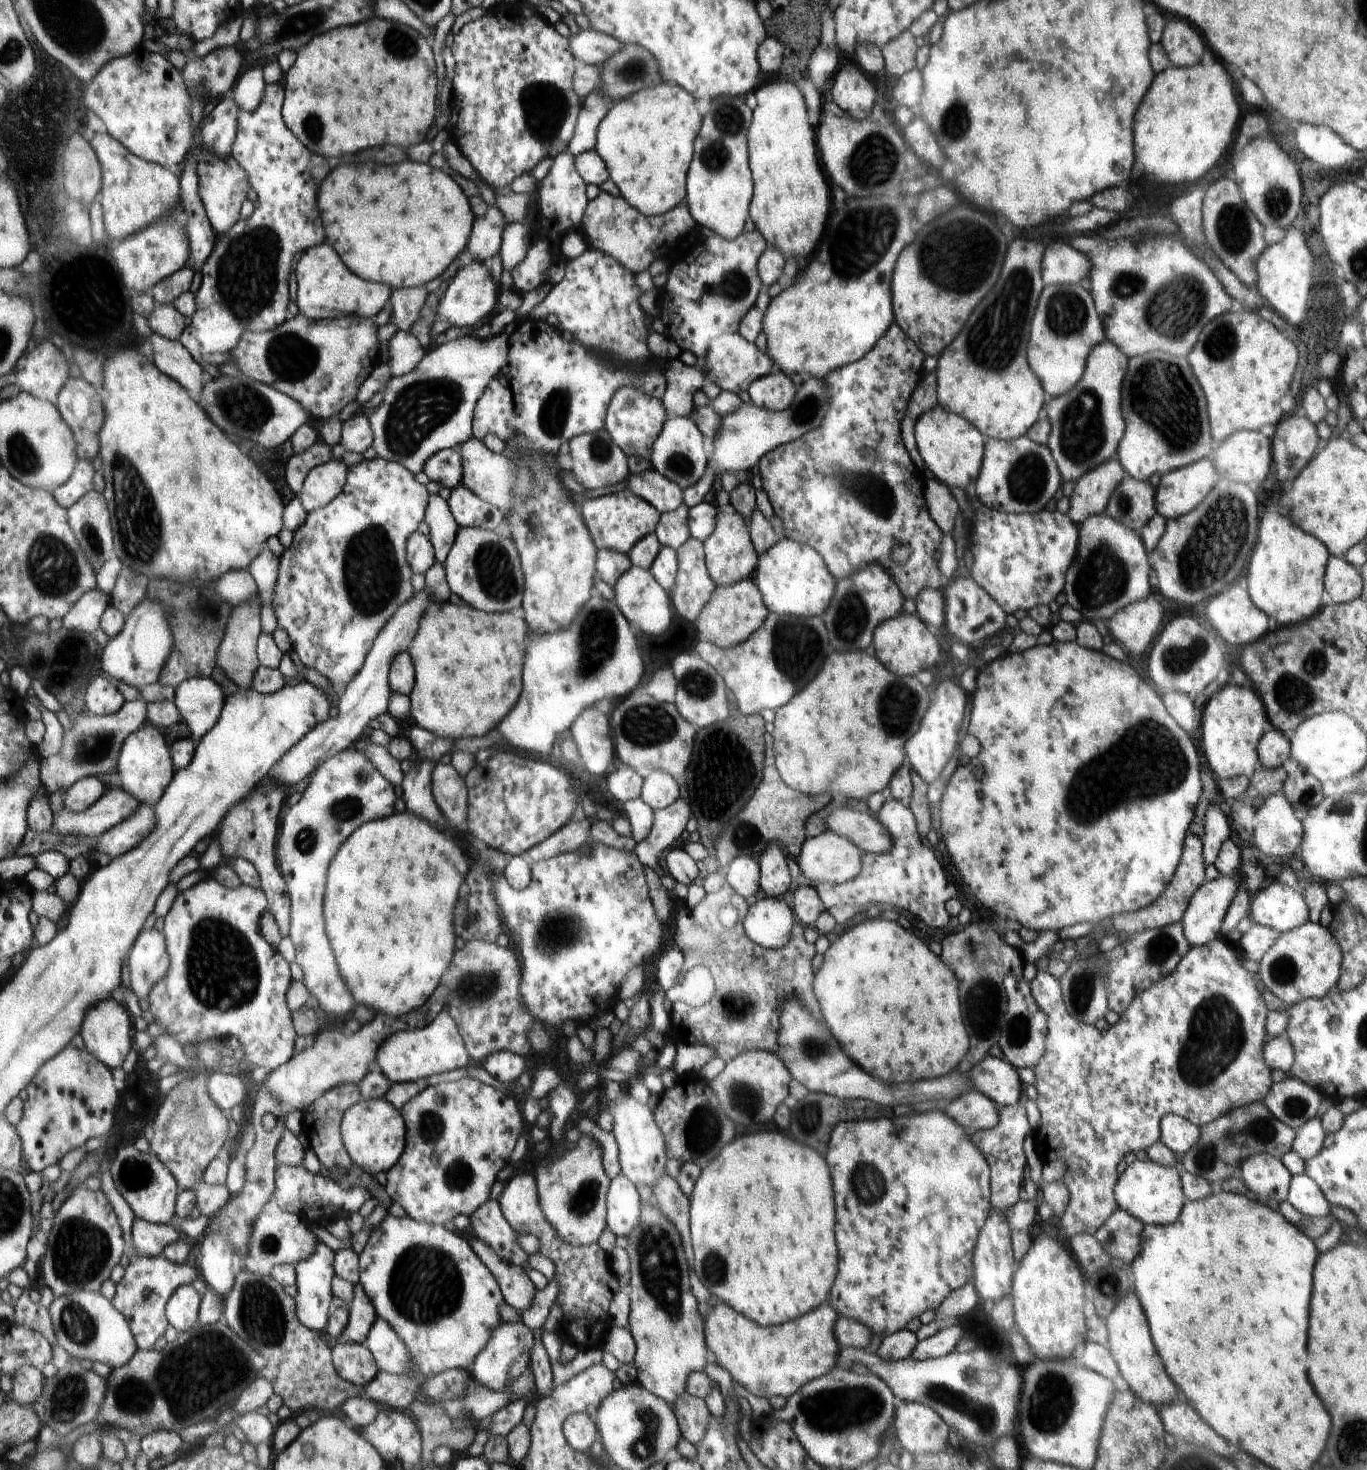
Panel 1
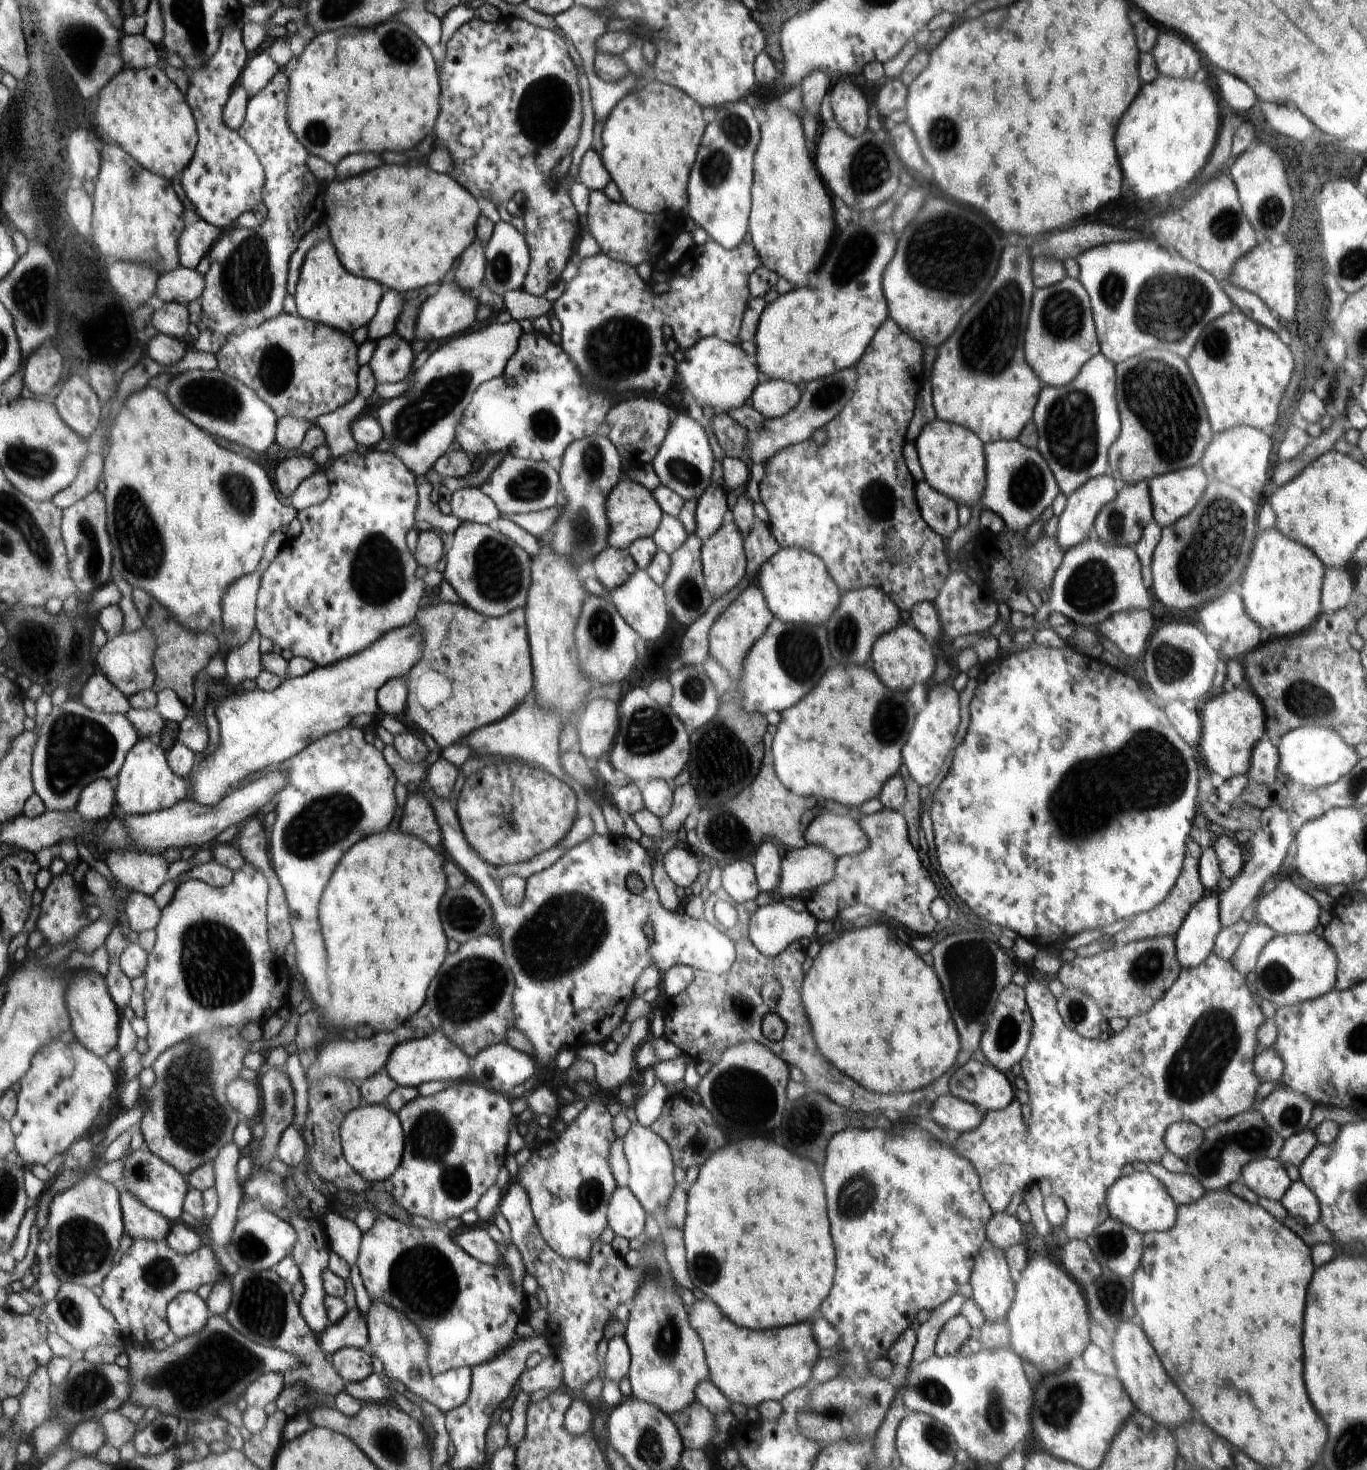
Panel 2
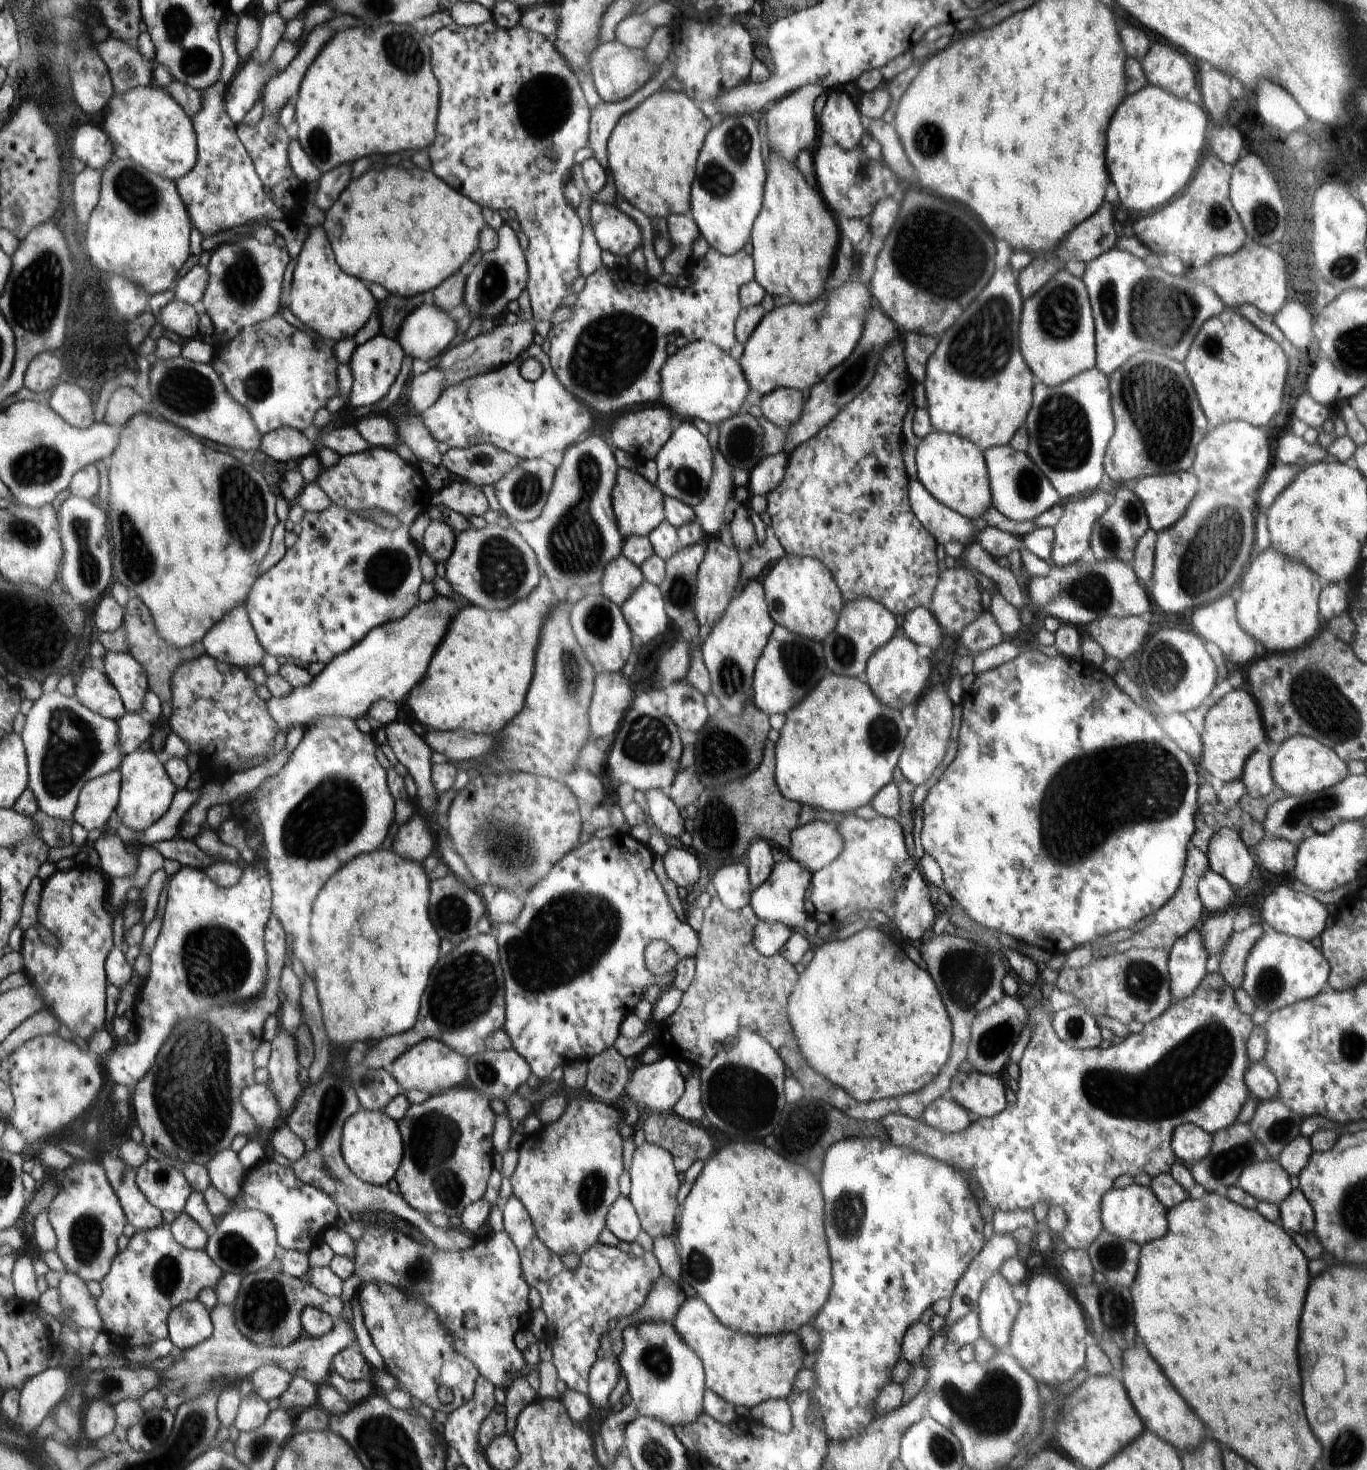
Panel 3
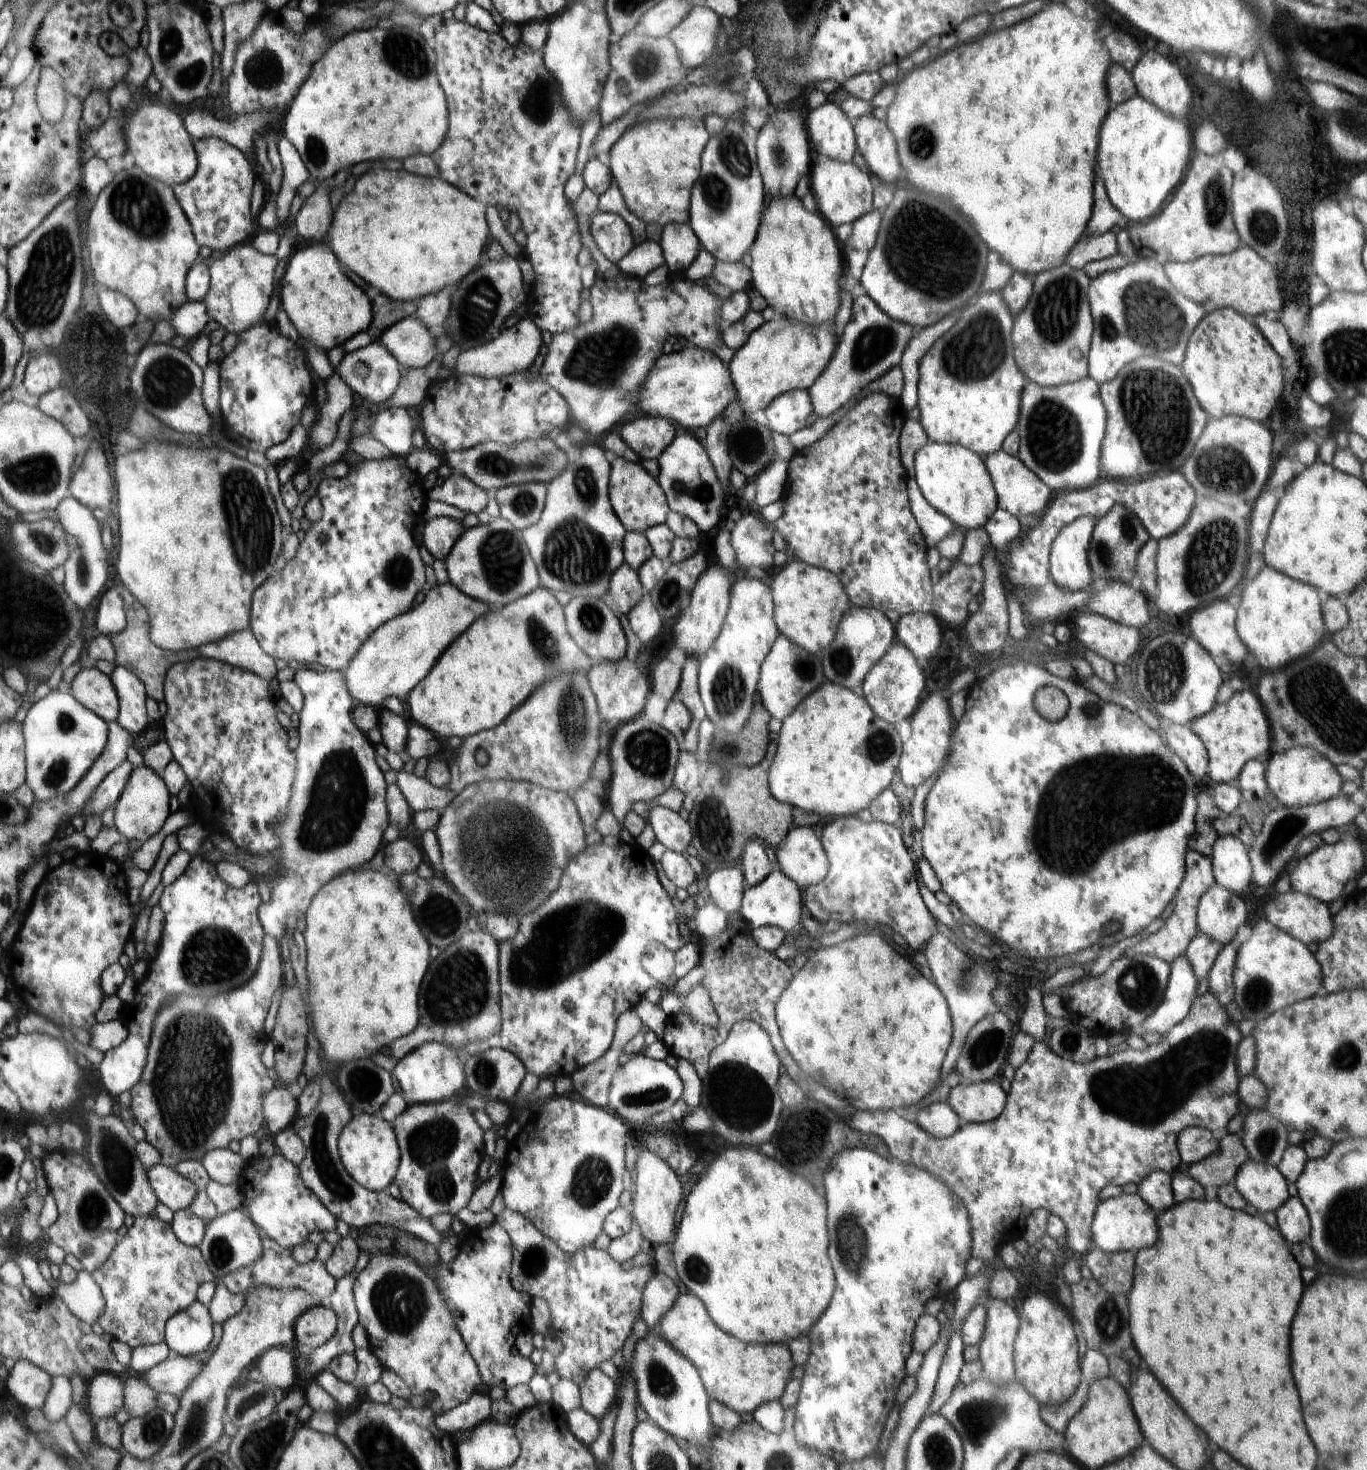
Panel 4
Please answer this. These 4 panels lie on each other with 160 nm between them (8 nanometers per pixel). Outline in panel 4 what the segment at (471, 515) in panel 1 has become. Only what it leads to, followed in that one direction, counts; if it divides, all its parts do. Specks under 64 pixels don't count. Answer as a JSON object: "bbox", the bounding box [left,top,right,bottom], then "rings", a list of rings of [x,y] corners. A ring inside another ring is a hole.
{"bbox":[430,473,486,515],"rings":[[[452,473],[441,480],[430,493],[432,500],[441,500],[467,513],[478,515],[486,508],[486,491],[467,477]]]}

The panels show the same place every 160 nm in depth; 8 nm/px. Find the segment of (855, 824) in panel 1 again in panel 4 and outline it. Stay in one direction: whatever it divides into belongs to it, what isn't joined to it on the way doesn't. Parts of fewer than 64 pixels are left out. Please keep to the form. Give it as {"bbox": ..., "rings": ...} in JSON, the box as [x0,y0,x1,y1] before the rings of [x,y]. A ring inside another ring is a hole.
{"bbox":[775,826,830,888],"rings":[[[808,826],[791,827],[775,853],[778,869],[792,882],[796,882],[799,888],[823,883],[830,870],[819,829]]]}

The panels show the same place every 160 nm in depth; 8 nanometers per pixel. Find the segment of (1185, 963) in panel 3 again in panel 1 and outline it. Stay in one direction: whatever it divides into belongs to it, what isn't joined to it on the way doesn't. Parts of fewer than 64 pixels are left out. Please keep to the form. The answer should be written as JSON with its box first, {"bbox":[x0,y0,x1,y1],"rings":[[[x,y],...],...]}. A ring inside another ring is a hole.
{"bbox":[1180,875,1240,948],"rings":[[[1240,875],[1206,880],[1192,895],[1180,922],[1190,948],[1204,946],[1222,935],[1221,924],[1240,880]]]}

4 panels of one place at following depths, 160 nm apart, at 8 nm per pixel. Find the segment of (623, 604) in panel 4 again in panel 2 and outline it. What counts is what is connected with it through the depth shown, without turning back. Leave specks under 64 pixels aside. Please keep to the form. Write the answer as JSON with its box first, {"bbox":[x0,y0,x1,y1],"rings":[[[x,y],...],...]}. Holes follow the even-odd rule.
{"bbox":[593,546,638,594],"rings":[[[610,546],[600,552],[593,564],[594,576],[602,583],[606,594],[623,585],[638,570],[628,549]]]}

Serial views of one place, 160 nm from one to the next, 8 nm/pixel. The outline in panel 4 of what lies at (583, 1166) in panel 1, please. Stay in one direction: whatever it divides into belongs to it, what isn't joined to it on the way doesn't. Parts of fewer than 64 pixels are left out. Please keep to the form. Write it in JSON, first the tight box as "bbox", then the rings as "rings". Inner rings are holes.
{"bbox":[502,1094,630,1254],"rings":[[[554,1094],[546,1099],[539,1114],[534,1116],[536,1122],[528,1126],[526,1134],[522,1134],[524,1129],[520,1129],[515,1130],[510,1137],[502,1170],[504,1206],[522,1213],[543,1236],[555,1241],[563,1252],[575,1254],[594,1245],[596,1238],[603,1232],[607,1217],[618,1206],[618,1198],[624,1188],[622,1176],[626,1172],[624,1152],[630,1142],[628,1132],[615,1113],[610,1114],[598,1106],[570,1100],[566,1094]]]}

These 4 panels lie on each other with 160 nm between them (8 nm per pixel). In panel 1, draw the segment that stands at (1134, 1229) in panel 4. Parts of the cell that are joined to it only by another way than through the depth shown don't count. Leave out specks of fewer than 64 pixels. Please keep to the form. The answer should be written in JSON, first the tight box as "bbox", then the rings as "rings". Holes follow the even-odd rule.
{"bbox":[1115,1160,1186,1226],"rings":[[[1135,1160],[1128,1165],[1124,1174],[1119,1178],[1119,1184],[1115,1188],[1115,1199],[1118,1208],[1130,1213],[1144,1226],[1146,1225],[1171,1225],[1180,1216],[1183,1204],[1186,1200],[1180,1184],[1179,1170],[1156,1164],[1149,1160]]]}

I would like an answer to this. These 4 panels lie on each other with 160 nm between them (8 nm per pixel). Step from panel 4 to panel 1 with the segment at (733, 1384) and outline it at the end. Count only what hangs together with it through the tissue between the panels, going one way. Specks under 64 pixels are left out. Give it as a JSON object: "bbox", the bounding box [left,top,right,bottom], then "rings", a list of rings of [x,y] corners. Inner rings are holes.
{"bbox":[705,1302,840,1400],"rings":[[[718,1302],[712,1312],[705,1316],[708,1348],[712,1351],[715,1362],[730,1374],[733,1380],[754,1394],[767,1400],[771,1396],[787,1399],[802,1390],[812,1379],[827,1375],[838,1364],[840,1344],[835,1336],[836,1322],[839,1314],[830,1304],[822,1304],[822,1308],[799,1316],[798,1319],[779,1325],[764,1327],[748,1320],[742,1313],[737,1313],[729,1304]]]}

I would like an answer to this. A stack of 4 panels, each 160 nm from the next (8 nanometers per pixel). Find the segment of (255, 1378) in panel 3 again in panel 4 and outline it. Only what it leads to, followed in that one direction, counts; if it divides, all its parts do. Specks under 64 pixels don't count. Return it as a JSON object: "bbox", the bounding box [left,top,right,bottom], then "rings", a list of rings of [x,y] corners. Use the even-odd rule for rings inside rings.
{"bbox":[255,1348,296,1393],"rings":[[[272,1348],[260,1356],[255,1365],[262,1374],[264,1386],[284,1393],[292,1389],[296,1385],[296,1357],[291,1350],[284,1348]]]}

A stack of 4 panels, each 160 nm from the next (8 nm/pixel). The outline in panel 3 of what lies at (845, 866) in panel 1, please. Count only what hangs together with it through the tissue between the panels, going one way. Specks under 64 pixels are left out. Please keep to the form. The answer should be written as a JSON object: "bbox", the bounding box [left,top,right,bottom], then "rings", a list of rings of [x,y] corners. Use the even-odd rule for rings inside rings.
{"bbox":[749,856,811,930],"rings":[[[786,856],[786,860],[782,860],[774,866],[769,880],[756,888],[749,905],[762,922],[781,922],[788,928],[802,930],[804,922],[810,916],[806,888],[811,884],[811,875],[811,872],[800,865],[799,862],[793,861],[789,856]]]}

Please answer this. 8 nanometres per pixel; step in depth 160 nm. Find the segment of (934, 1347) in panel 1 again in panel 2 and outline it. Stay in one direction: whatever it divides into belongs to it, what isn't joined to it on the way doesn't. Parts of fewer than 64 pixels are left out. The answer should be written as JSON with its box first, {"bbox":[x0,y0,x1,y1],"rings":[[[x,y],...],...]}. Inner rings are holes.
{"bbox":[935,1316,970,1357],"rings":[[[953,1316],[940,1329],[935,1344],[935,1354],[939,1357],[958,1356],[960,1347],[969,1339],[970,1323],[966,1316]]]}

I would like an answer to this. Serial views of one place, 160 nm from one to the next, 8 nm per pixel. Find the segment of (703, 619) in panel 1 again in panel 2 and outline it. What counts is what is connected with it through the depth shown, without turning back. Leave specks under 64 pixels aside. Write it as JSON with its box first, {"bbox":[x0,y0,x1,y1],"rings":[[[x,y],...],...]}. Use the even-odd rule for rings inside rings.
{"bbox":[709,582,775,681],"rings":[[[755,582],[751,583],[714,621],[709,632],[709,654],[719,661],[735,681],[738,681],[743,676],[746,655],[774,619],[775,615],[767,604],[762,589]]]}

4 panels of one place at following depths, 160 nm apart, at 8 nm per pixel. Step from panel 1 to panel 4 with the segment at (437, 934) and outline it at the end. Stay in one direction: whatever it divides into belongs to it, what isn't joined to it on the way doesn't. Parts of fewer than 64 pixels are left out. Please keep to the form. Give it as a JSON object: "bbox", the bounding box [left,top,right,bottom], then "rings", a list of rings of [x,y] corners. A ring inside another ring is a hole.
{"bbox":[304,869,428,1063],"rings":[[[367,869],[366,872],[346,872],[346,874],[340,874],[332,878],[318,893],[318,896],[312,900],[308,908],[308,916],[306,918],[306,932],[304,932],[304,938],[306,938],[306,948],[308,948],[308,964],[306,964],[306,974],[308,974],[308,1000],[310,1000],[310,1006],[312,1006],[312,1024],[310,1028],[314,1030],[311,1034],[316,1036],[316,1040],[320,1042],[322,1052],[326,1055],[326,1059],[330,1062],[348,1063],[350,1060],[357,1060],[360,1058],[370,1059],[374,1054],[372,1050],[378,1050],[382,1048],[384,1044],[395,1043],[397,1039],[402,1036],[411,1034],[415,1031],[416,1026],[420,1023],[418,1012],[418,990],[420,990],[420,982],[426,974],[426,968],[428,968],[428,942],[426,938],[422,936],[422,932],[418,930],[416,922],[412,920],[412,910],[410,910],[410,904],[406,902],[406,898],[402,896],[400,892],[400,876],[398,873],[394,874],[393,871],[387,869],[381,869],[378,872]]]}

